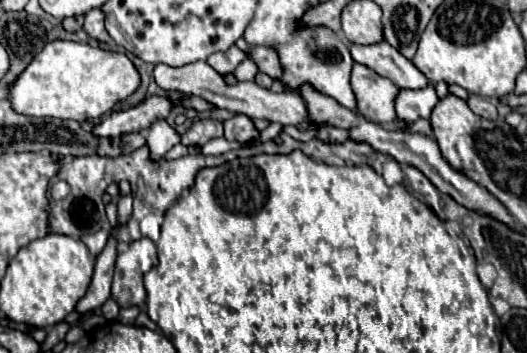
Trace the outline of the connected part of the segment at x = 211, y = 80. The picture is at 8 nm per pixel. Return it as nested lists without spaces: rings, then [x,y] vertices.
[[[192,62],[180,68],[172,68],[168,64],[156,64],[154,68],[154,80],[162,90],[176,90],[182,94],[192,94],[192,96],[202,96],[204,100],[212,102],[218,108],[226,108],[232,114],[246,114],[250,118],[264,118],[270,122],[278,122],[282,126],[292,124],[292,126],[300,126],[306,120],[306,104],[302,102],[302,98],[294,92],[270,92],[262,86],[258,86],[256,82],[238,82],[234,86],[226,86],[226,82],[222,82],[222,76],[208,66],[206,62]]]

